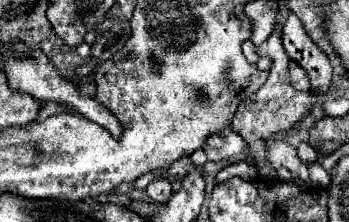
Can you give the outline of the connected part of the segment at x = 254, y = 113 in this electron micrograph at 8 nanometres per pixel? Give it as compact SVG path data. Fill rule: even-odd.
M273 32L269 36L269 40L257 48L257 52L259 52L259 56L271 56L273 58L273 66L271 66L267 84L257 94L247 96L247 100L243 100L243 104L235 112L235 132L241 134L247 144L251 144L253 154L257 154L257 150L263 152L265 142L271 136L295 128L305 116L311 114L311 108L317 102L317 94L315 92L297 92L291 86L289 56L285 54L281 38L277 36L277 32Z

